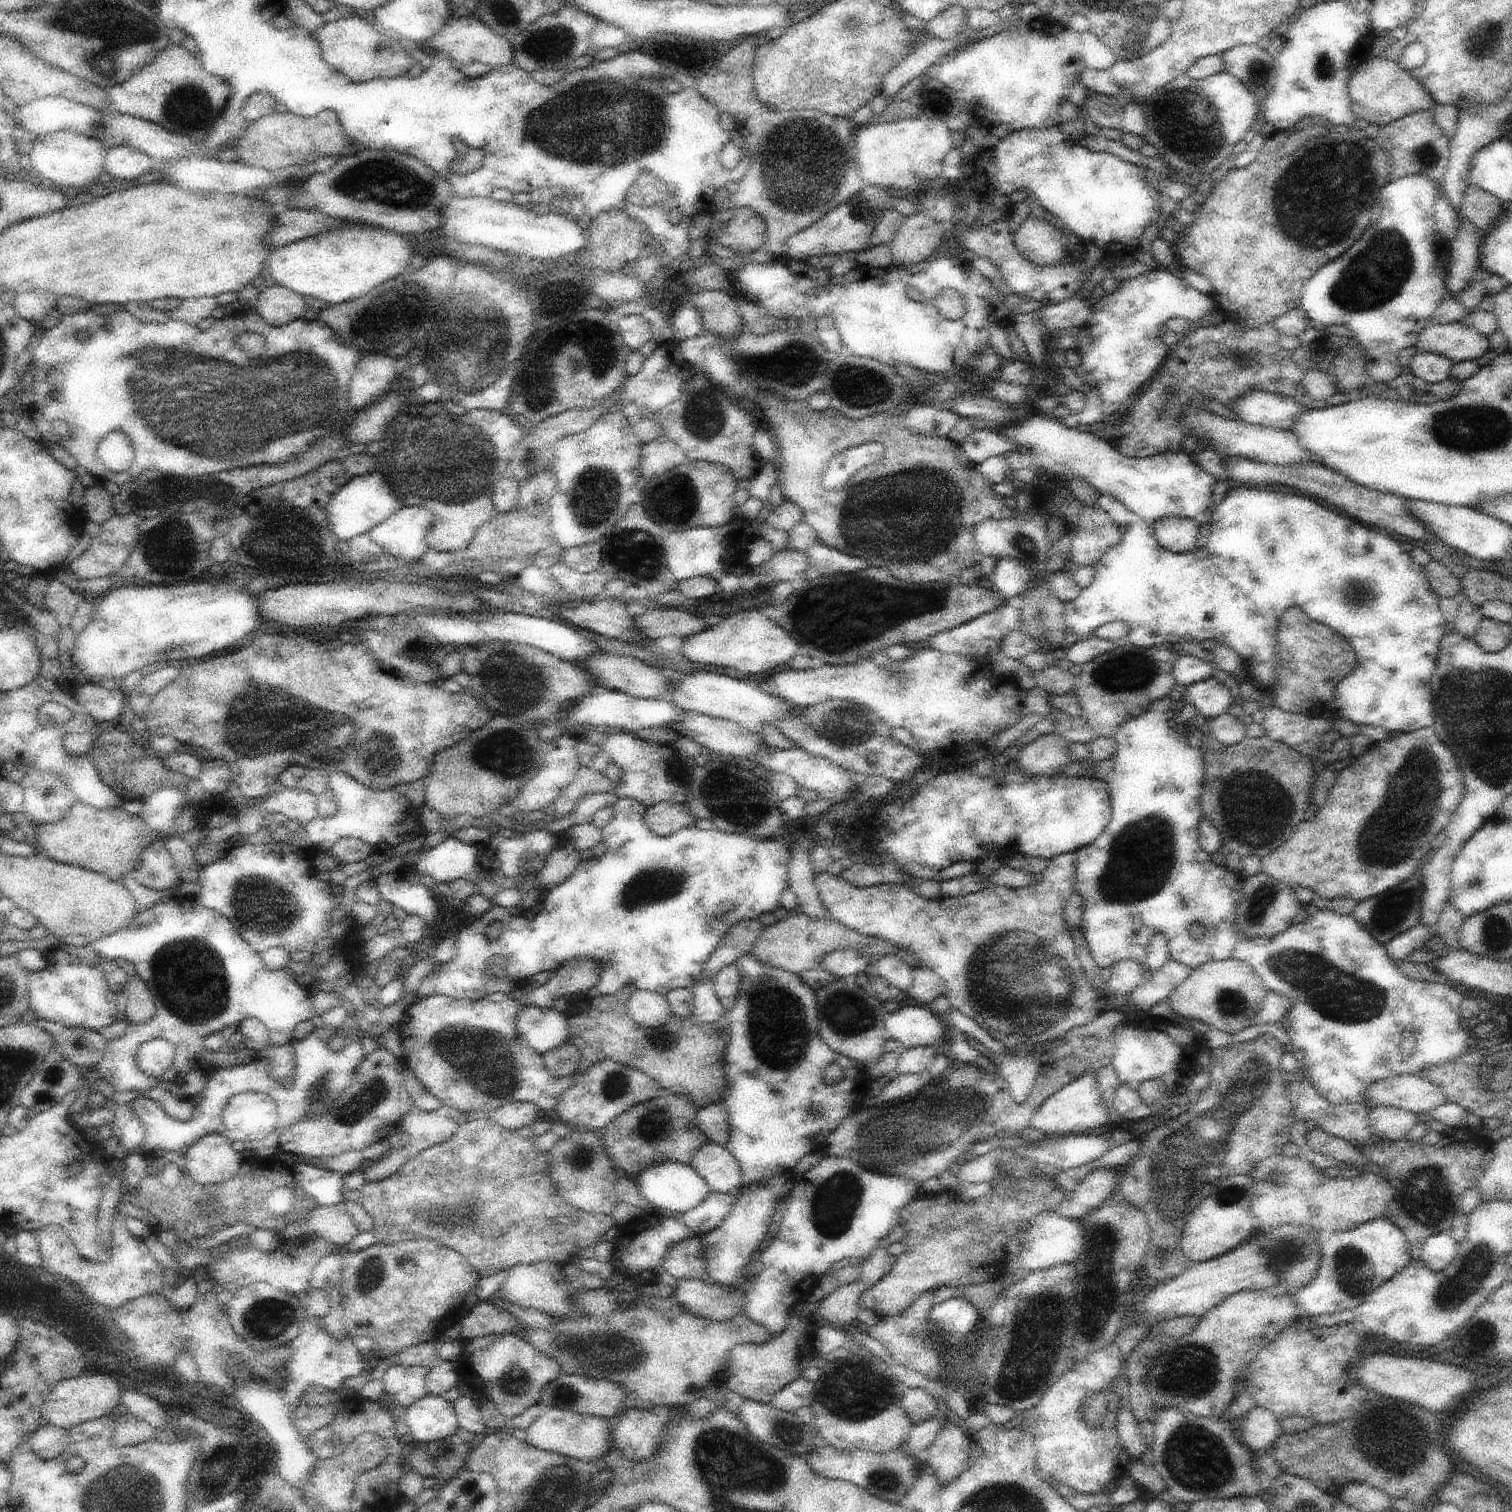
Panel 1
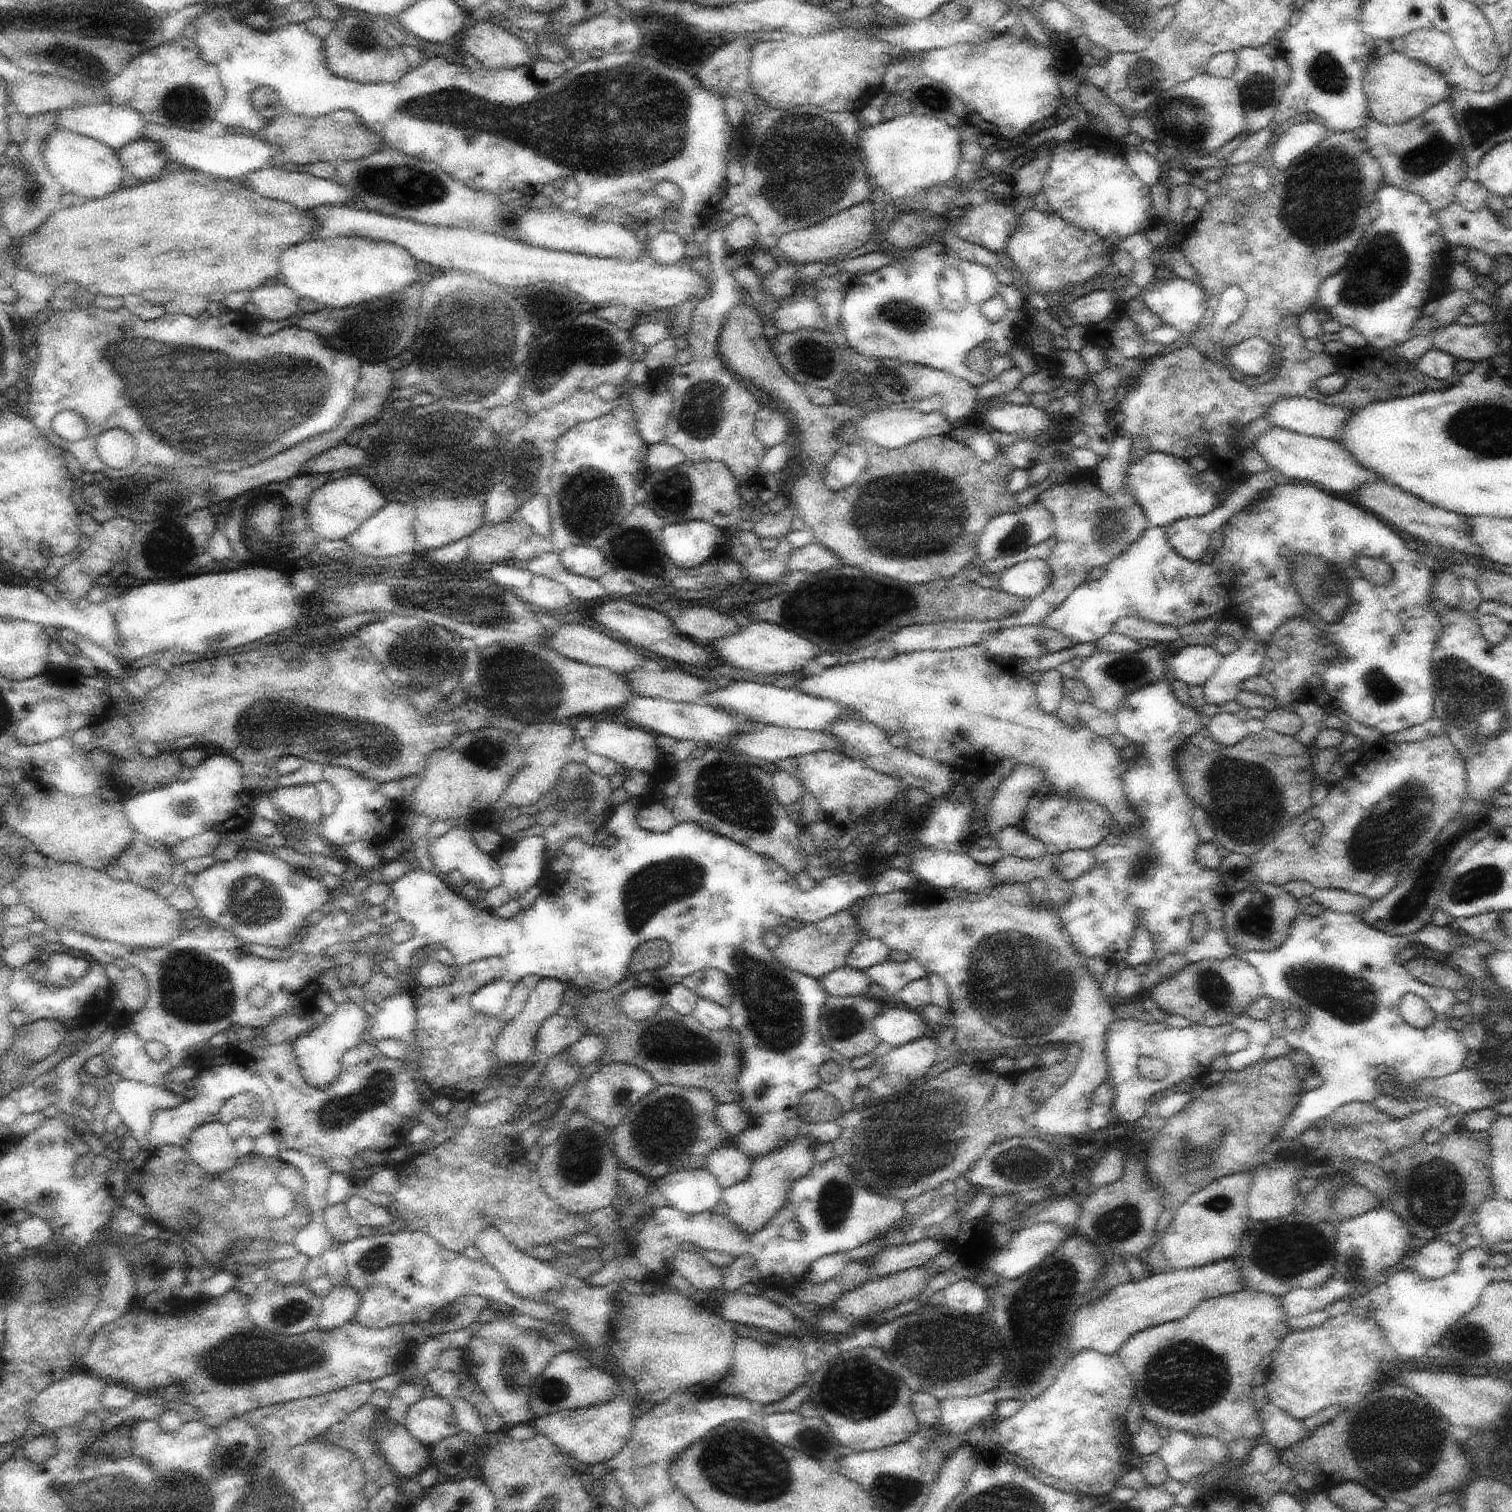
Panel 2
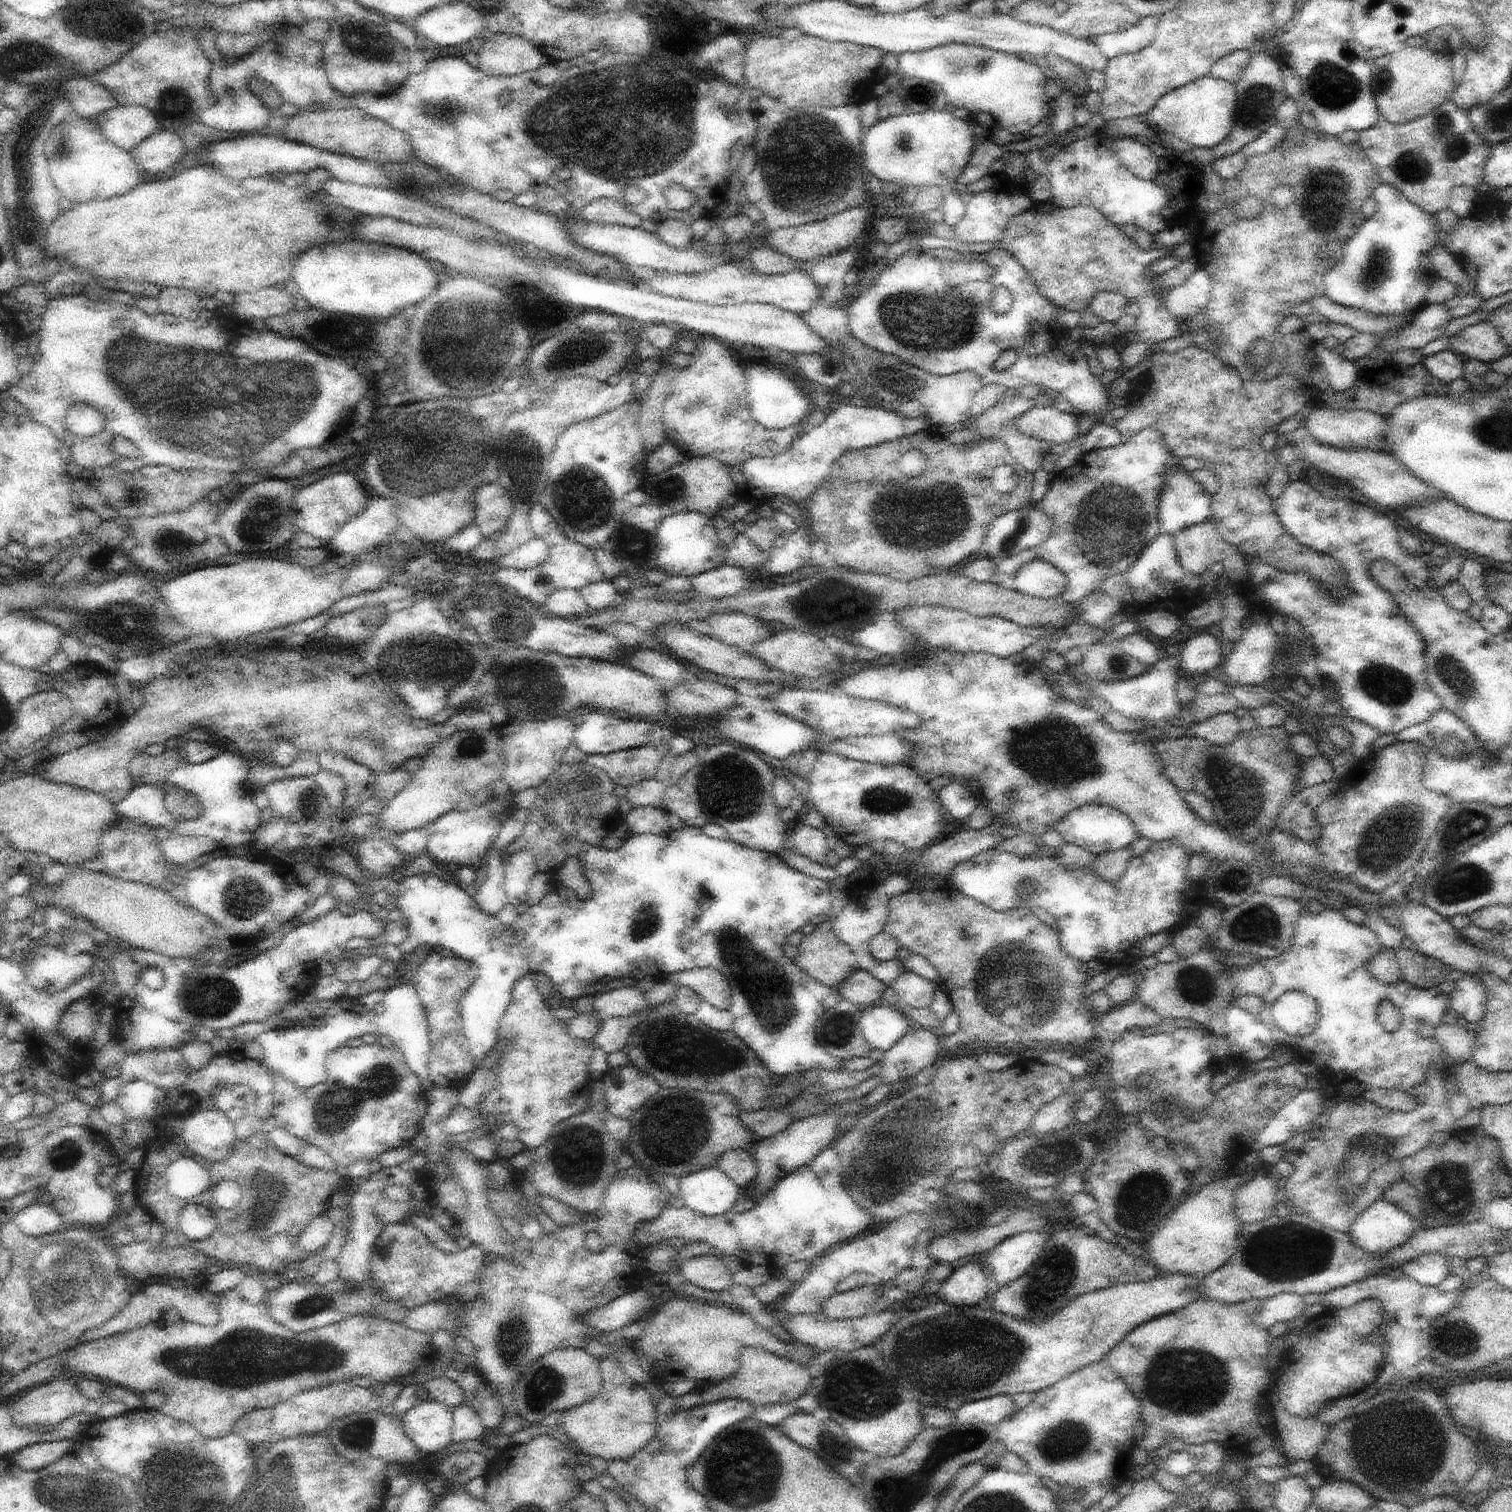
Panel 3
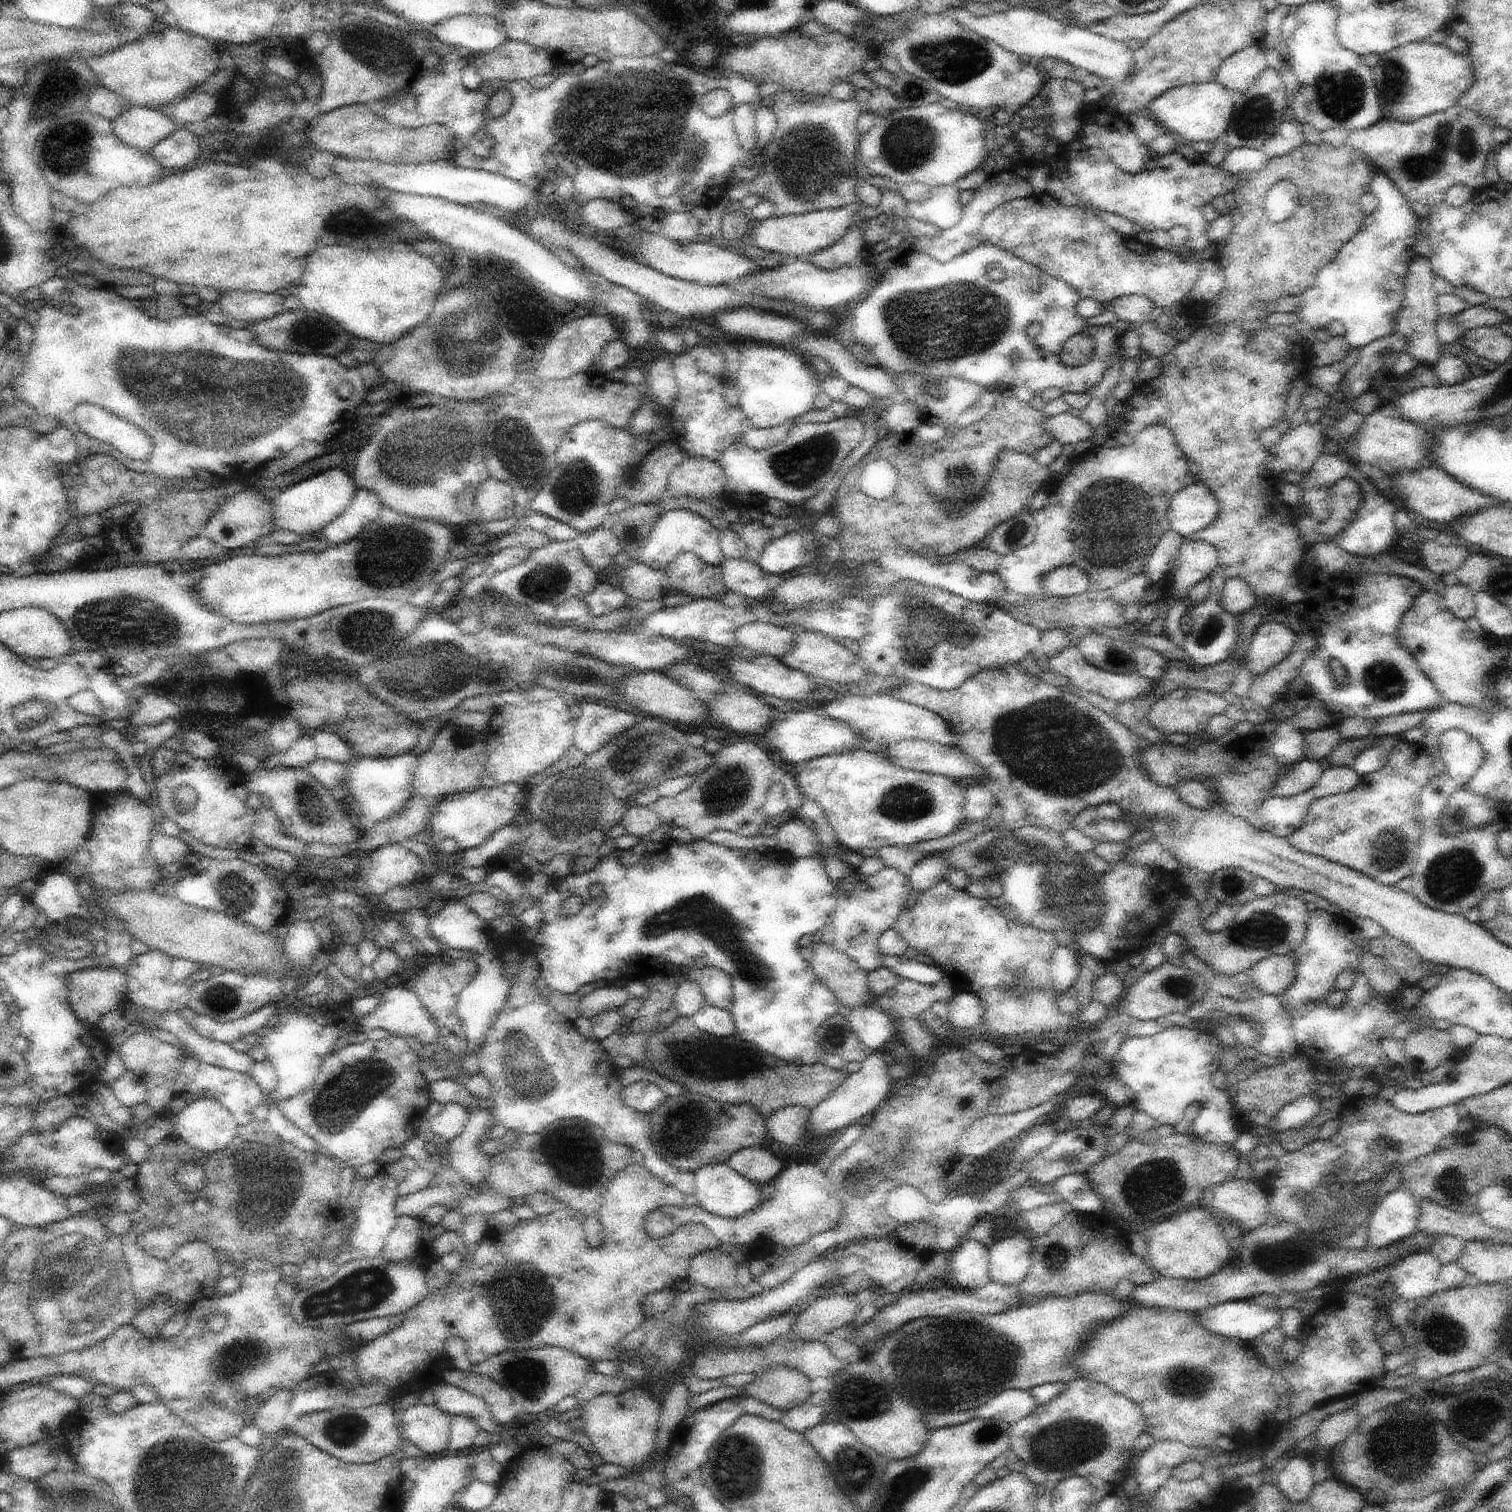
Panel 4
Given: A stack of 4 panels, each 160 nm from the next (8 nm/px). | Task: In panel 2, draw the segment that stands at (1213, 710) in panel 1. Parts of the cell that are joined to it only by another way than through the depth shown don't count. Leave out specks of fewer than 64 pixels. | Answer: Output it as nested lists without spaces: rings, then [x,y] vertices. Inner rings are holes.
[[[1244,635],[1238,648],[1232,654],[1222,657],[1214,676],[1203,684],[1205,702],[1224,707],[1236,701],[1244,680],[1259,674],[1265,659],[1265,648],[1266,645]]]

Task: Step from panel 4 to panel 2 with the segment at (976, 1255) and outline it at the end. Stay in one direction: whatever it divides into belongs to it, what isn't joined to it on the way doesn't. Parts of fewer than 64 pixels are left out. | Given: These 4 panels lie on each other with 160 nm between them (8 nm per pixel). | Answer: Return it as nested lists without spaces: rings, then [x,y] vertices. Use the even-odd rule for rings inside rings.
[[[962,1279],[944,1289],[945,1299],[942,1308],[946,1306],[950,1312],[964,1314],[982,1314],[988,1308],[988,1290],[973,1280]]]

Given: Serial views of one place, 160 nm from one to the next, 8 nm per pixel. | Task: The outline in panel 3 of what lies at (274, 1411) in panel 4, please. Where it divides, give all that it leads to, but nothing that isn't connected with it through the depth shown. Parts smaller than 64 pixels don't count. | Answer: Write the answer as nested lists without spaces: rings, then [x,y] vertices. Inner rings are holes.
[[[256,1409],[246,1413],[231,1433],[243,1438],[253,1449],[262,1442],[272,1442],[275,1439],[271,1431],[272,1411],[273,1409]]]

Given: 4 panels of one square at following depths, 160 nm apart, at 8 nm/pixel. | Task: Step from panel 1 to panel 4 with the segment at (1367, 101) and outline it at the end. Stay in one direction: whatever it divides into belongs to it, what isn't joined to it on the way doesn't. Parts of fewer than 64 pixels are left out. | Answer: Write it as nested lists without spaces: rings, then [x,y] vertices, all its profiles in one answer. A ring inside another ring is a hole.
[[[1426,40],[1404,44],[1380,56],[1380,62],[1372,70],[1383,118],[1409,123],[1438,111],[1448,110],[1458,102],[1473,81],[1472,67],[1467,54],[1458,54],[1448,46],[1432,44]]]

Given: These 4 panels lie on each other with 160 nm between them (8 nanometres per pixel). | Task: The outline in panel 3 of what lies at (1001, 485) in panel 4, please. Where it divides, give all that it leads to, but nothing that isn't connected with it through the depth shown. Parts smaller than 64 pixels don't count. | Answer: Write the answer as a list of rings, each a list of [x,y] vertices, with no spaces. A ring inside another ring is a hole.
[[[933,429],[875,447],[846,451],[832,463],[828,476],[811,492],[804,504],[810,533],[826,545],[827,556],[840,567],[886,575],[901,581],[927,577],[930,573],[934,574],[936,568],[950,570],[982,550],[988,529],[999,516],[1030,506],[1033,474],[1012,456],[1011,450],[999,438],[955,445],[948,442],[946,435],[938,434]],[[912,448],[921,450],[927,458],[924,472],[917,477],[902,474],[899,467],[902,456]],[[1000,465],[1010,466],[1019,478],[1016,488],[1006,494],[998,492],[992,482],[992,475]]]

